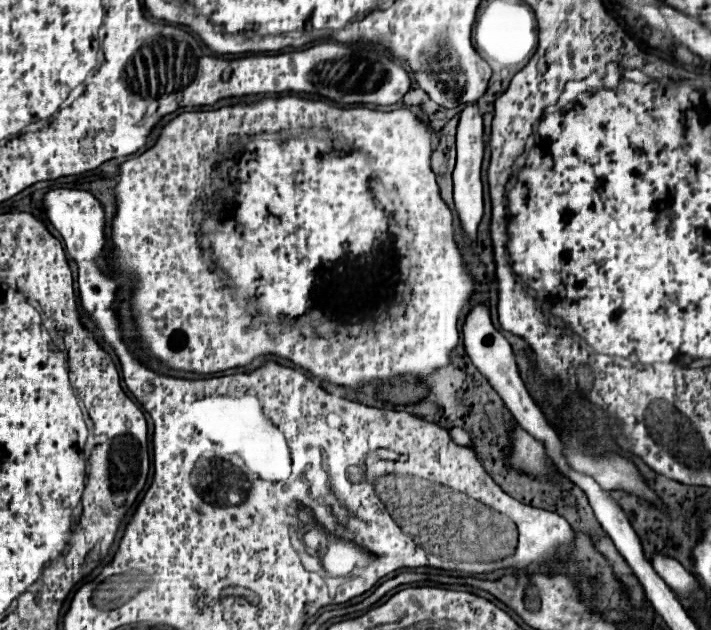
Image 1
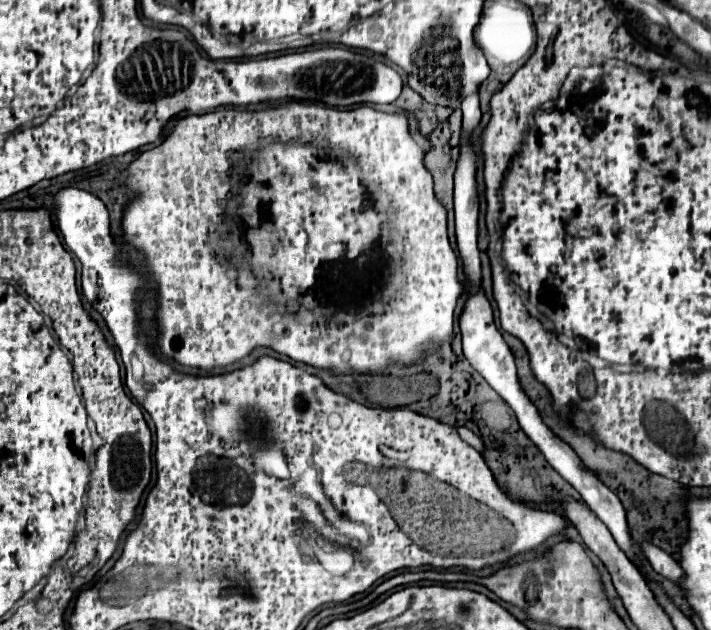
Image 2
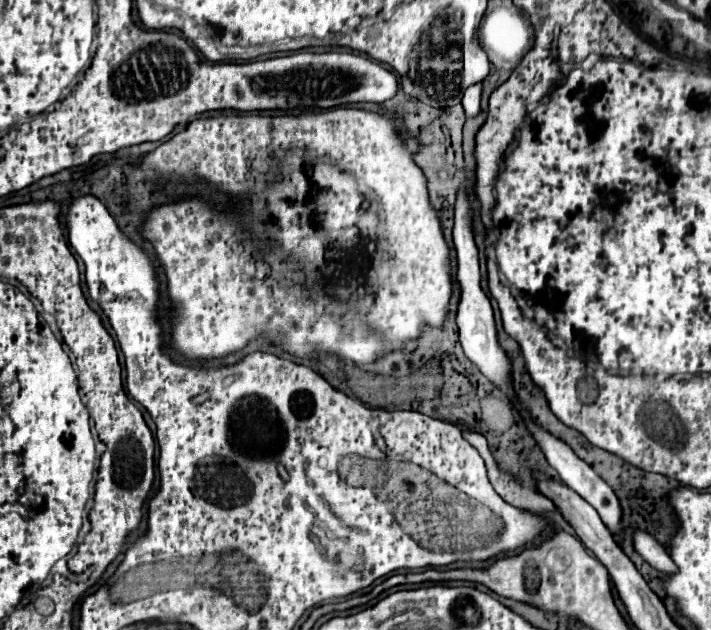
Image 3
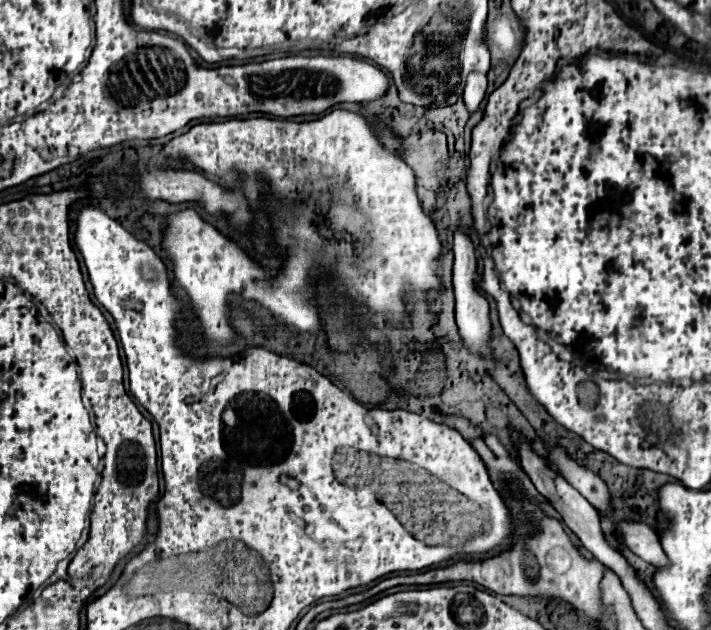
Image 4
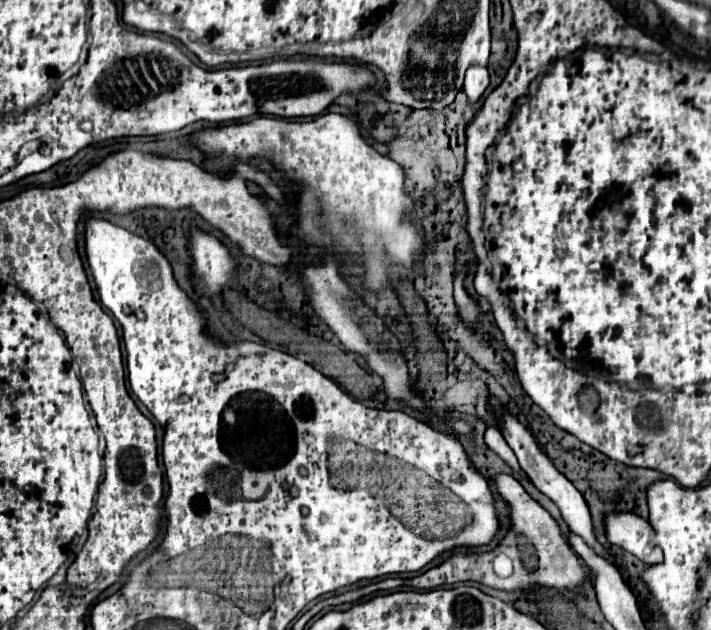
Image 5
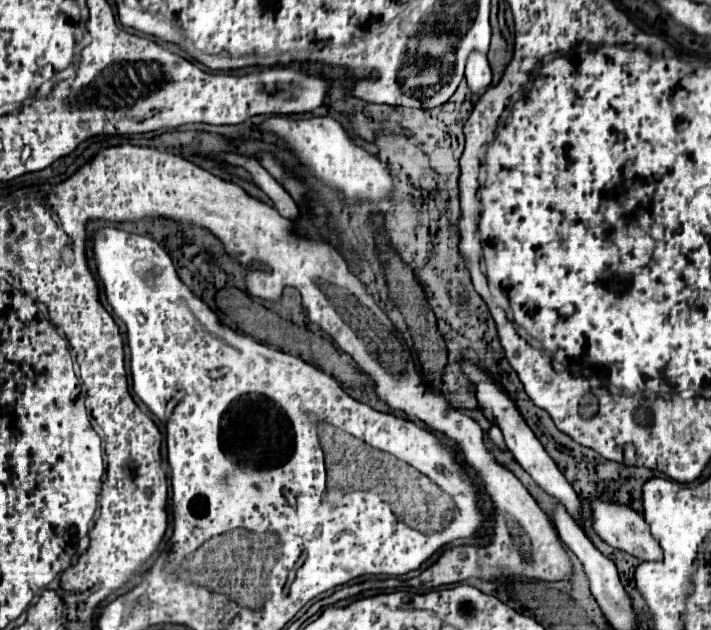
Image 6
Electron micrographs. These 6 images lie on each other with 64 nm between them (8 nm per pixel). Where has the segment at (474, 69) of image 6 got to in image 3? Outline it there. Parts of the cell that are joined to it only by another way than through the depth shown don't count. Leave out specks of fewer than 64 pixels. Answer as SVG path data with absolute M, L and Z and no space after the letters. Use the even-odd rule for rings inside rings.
M482 82L472 84L472 88L468 88L464 92L462 106L464 106L464 112L466 112L468 118L472 118L472 116L476 116L480 112L480 96L482 96Z

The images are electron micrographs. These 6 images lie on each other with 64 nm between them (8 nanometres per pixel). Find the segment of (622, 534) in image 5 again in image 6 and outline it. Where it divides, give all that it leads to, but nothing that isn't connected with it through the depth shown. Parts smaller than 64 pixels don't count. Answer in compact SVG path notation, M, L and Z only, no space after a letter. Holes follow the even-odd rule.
M590 498L590 512L592 512L592 528L594 532L600 536L602 542L606 542L612 548L624 550L640 560L660 560L662 558L662 550L656 544L656 540L650 534L648 524L644 522L644 518L634 512L632 508L624 508L622 504L612 504L612 502L604 502L600 498Z

